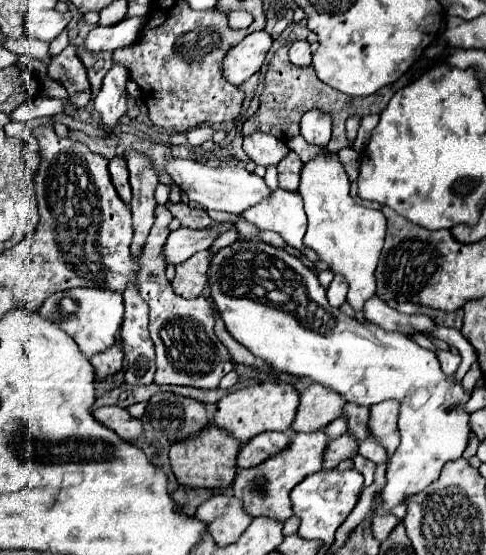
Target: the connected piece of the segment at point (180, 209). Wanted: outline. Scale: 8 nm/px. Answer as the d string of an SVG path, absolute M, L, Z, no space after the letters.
M167 203L167 207L171 209L173 217L181 221L183 227L189 227L189 229L207 229L213 223L213 219L203 209L193 209L193 207L185 205L185 203L181 203L181 205Z

